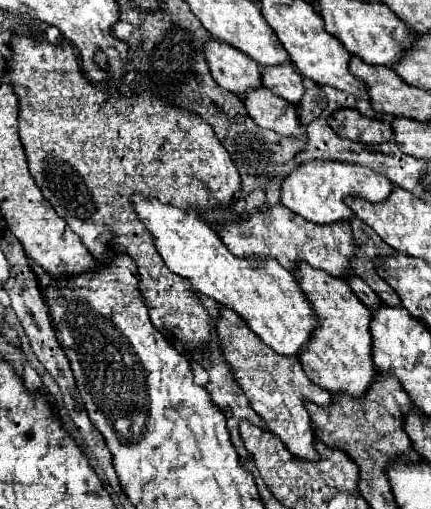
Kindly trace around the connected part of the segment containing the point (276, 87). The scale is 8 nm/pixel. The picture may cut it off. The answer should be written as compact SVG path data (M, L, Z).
M294 65L284 67L264 67L262 69L262 83L274 95L286 99L292 105L298 105L304 95L302 75L296 71Z

